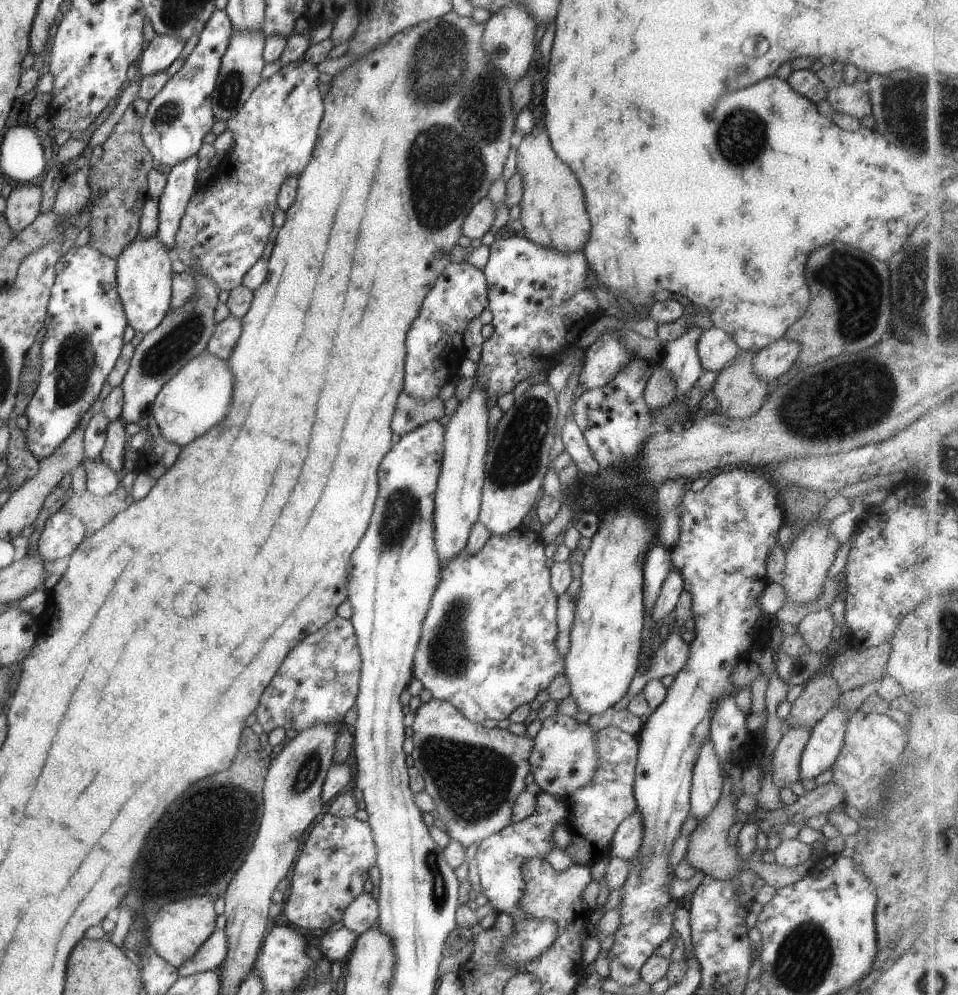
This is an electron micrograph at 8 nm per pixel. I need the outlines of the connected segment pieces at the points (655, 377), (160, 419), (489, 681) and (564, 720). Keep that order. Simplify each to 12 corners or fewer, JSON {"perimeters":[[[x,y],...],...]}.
{"perimeters":[[[655,367],[643,389],[650,412],[674,398],[675,382]],[[205,349],[149,407],[185,447],[227,414],[233,374]],[[523,524],[440,569],[412,678],[474,723],[557,674]],[[554,714],[532,738],[540,791],[566,796],[595,774],[595,732]]]}

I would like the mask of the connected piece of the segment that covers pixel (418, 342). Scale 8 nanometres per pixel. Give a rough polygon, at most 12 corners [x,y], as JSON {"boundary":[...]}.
{"boundary":[[448,263],[405,334],[405,394],[437,398],[486,281]]}

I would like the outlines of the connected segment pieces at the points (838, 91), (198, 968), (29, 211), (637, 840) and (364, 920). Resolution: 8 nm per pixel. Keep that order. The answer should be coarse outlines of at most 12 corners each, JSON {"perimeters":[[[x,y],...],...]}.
{"perimeters":[[[863,84],[826,90],[825,100],[857,120],[871,112]],[[215,929],[177,968],[178,976],[219,968],[227,936]],[[21,184],[6,199],[6,224],[17,235],[39,214],[40,186]],[[641,814],[619,822],[609,856],[629,861],[641,844]],[[361,892],[345,908],[343,927],[359,935],[371,928],[378,906]]]}

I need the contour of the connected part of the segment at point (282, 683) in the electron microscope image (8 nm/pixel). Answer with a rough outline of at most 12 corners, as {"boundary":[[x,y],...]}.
{"boundary":[[335,615],[283,658],[255,710],[267,735],[339,724],[360,650]]}

